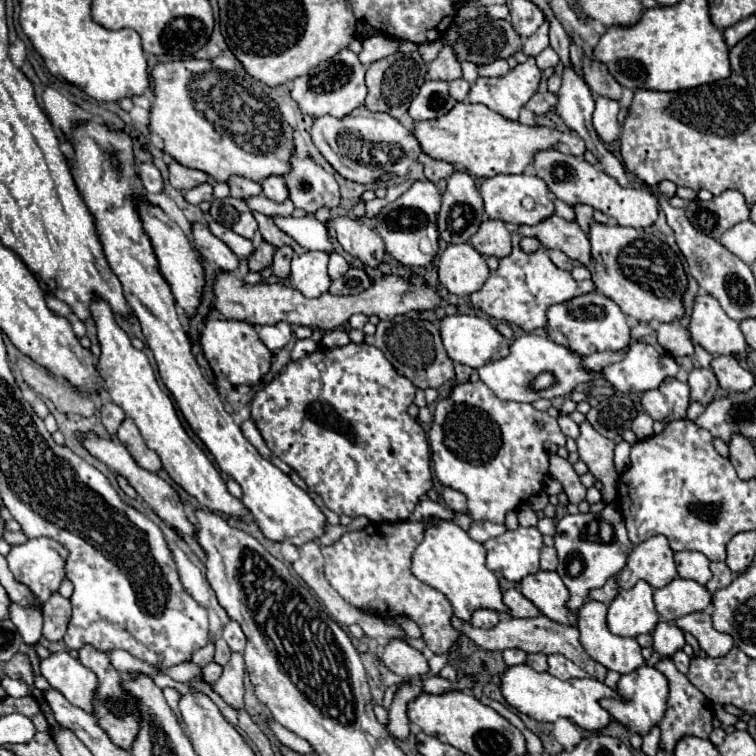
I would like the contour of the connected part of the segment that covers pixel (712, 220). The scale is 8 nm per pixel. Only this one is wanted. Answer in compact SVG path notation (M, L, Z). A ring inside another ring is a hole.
M726 190L708 202L702 202L702 200L686 202L684 210L686 210L690 224L698 232L702 232L710 238L716 238L716 240L728 228L732 228L734 224L738 224L742 220L748 220L748 216L750 216L744 196L740 196L740 192L736 192L736 190Z

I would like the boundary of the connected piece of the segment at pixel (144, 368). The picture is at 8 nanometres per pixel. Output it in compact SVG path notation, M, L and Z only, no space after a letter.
M94 296L90 302L90 314L96 324L96 336L102 348L98 358L98 374L100 378L104 378L106 392L110 400L118 404L126 412L126 416L132 418L134 424L140 428L148 448L160 456L162 468L168 472L168 476L176 484L180 484L188 494L192 494L200 502L200 506L206 506L212 512L222 512L238 518L242 518L242 514L248 514L244 504L226 490L220 472L212 466L208 456L192 442L192 438L182 428L176 416L176 408L168 392L160 388L146 354L132 346L128 334L116 324L114 312L108 302Z

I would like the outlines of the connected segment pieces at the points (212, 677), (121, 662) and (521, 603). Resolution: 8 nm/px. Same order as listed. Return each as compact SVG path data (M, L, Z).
M210 662L202 668L202 676L206 682L216 682L220 678L220 674L222 674L222 666L218 666L216 662Z
M112 650L108 652L110 664L120 672L126 674L128 670L136 670L136 672L144 672L144 674L156 674L156 668L152 668L150 664L144 664L142 660L136 660L134 656L128 656L128 652L124 650Z
M510 588L504 592L504 604L508 606L508 616L512 618L534 618L534 616L540 616L538 608L528 600L524 598L516 588Z

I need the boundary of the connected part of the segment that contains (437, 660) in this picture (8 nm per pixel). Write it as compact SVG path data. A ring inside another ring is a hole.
M426 654L426 658L428 658L428 666L430 666L430 670L424 674L424 676L420 676L422 680L424 678L432 678L432 676L436 676L440 670L442 670L442 666L446 664L446 654Z

